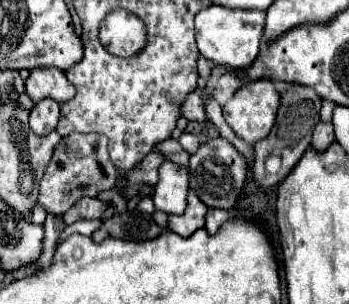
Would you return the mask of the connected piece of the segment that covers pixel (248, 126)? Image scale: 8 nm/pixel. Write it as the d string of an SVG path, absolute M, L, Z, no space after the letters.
M261 78L241 86L223 106L223 116L241 140L255 144L271 132L279 98L275 84L269 78Z

